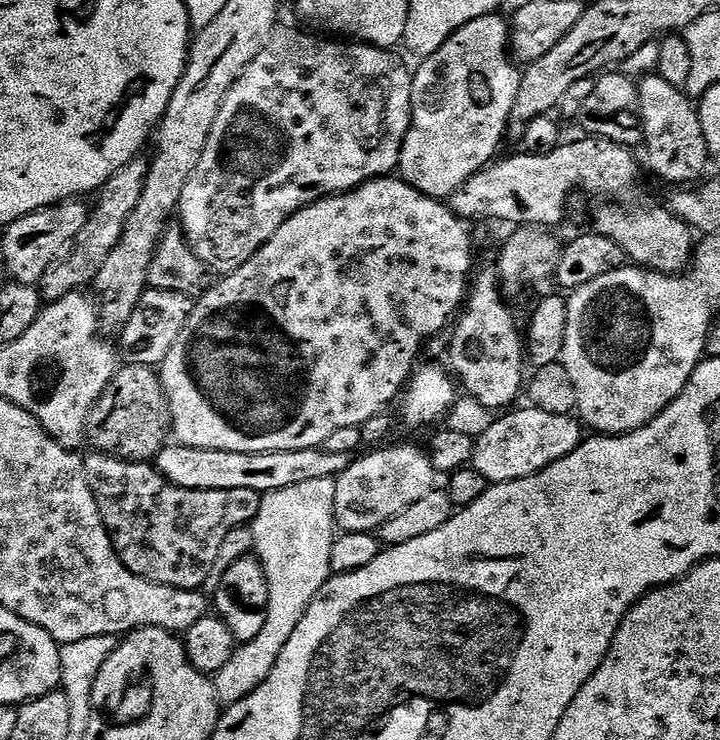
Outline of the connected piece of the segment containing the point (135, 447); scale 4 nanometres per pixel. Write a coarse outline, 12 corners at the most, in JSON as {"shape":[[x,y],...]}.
{"shape":[[125,363],[88,416],[106,456],[155,457],[172,420],[157,369]]}

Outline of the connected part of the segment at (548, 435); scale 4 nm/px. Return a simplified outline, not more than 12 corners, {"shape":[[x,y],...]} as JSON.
{"shape":[[505,411],[475,437],[470,464],[510,484],[582,442],[571,415]]}

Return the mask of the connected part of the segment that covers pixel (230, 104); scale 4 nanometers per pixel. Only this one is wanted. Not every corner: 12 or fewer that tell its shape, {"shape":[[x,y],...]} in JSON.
{"shape":[[277,30],[224,95],[187,220],[298,210],[400,167],[413,73]]}

